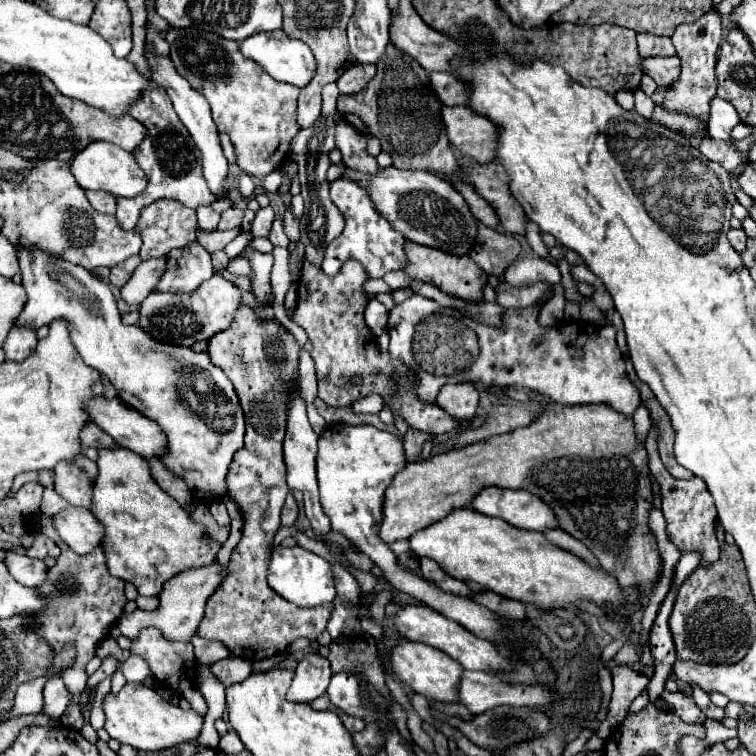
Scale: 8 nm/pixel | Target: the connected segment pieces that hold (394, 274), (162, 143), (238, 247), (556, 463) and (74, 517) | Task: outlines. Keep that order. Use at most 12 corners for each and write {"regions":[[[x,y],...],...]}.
{"regions":[[[389,271],[383,277],[393,289],[407,289],[413,279],[405,271]],[[151,83],[131,115],[149,129],[133,157],[149,185],[119,199],[115,217],[135,229],[163,197],[191,209],[219,201],[199,149]],[[251,231],[233,239],[225,251],[229,257],[237,257],[253,239]],[[605,405],[407,463],[385,543],[537,493],[623,587],[661,571],[647,451]],[[71,505],[53,521],[77,555],[101,547],[105,527],[89,509]]]}

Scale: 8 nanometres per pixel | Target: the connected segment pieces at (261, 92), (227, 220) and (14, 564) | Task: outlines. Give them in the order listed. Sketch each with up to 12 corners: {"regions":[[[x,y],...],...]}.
{"regions":[[[169,29],[179,73],[209,101],[239,169],[277,171],[299,89],[237,41]],[[230,208],[221,213],[219,231],[240,227],[244,210]],[[7,551],[9,573],[27,587],[41,587],[49,567]]]}

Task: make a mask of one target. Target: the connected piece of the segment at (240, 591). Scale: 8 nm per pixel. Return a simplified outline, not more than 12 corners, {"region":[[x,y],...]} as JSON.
{"region":[[239,305],[207,343],[245,413],[227,473],[245,517],[197,635],[245,661],[325,631],[333,603],[267,585],[289,493],[299,343]]}

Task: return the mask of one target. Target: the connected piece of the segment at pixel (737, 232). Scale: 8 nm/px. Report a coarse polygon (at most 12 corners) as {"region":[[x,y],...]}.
{"region":[[729,229],[727,239],[739,253],[745,247],[747,235],[743,229]]}

